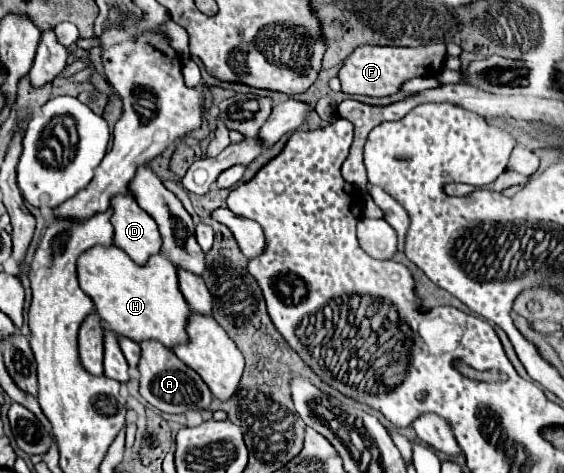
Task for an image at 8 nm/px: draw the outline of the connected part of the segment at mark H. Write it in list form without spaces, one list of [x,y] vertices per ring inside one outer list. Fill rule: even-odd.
[[[96,245],[78,259],[78,281],[82,291],[94,301],[94,307],[110,331],[136,343],[156,339],[166,347],[186,343],[186,323],[190,307],[178,289],[174,265],[160,253],[152,255],[146,265],[136,265],[116,245]]]

